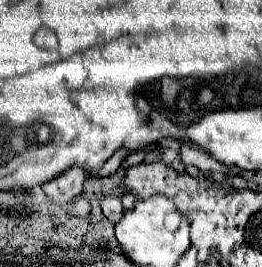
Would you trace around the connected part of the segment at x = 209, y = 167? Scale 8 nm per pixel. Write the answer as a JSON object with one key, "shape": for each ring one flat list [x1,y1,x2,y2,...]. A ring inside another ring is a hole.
{"shape":[[181,147,179,151,179,157,185,165,193,165,197,167,199,171,207,173,207,171,225,171,225,173,231,173,231,167,215,161,209,153,205,153,203,149,195,149,195,147]]}

